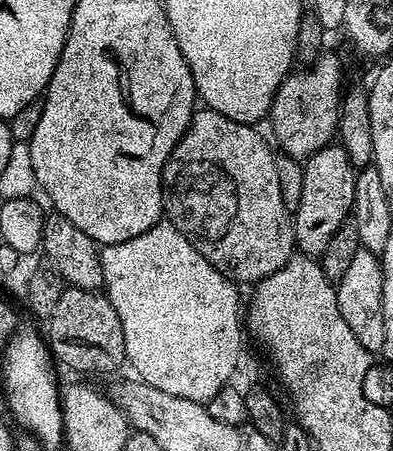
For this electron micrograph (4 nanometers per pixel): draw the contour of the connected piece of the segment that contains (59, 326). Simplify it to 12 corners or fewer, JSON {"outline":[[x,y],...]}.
{"outline":[[64,289],[46,322],[56,363],[76,375],[127,362],[106,293]]}

